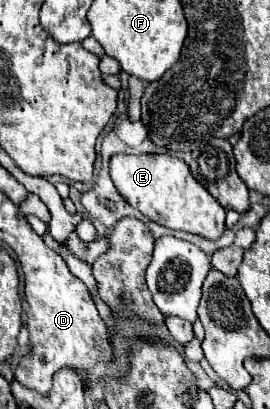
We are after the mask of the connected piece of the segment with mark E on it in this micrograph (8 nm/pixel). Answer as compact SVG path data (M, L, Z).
M162 153L112 155L110 177L124 201L158 225L188 231L204 239L218 239L226 229L226 209L212 199L212 195L192 177L188 165L178 157Z

